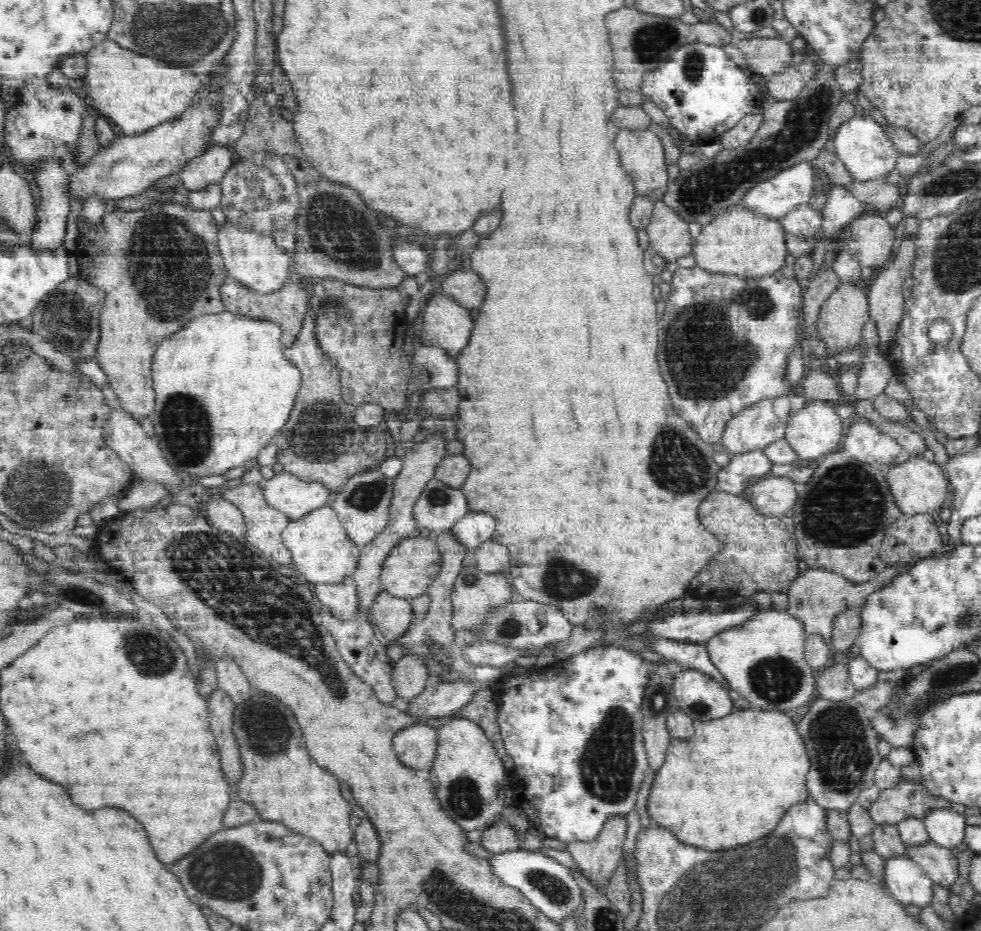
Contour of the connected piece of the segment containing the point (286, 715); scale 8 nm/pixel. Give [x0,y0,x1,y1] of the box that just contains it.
[232,688,354,854]

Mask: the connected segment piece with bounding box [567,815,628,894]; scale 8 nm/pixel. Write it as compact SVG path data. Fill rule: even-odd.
M614 815L605 822L604 828L592 842L567 843L567 851L577 868L600 894L601 888L613 878L623 859L627 826L624 816Z

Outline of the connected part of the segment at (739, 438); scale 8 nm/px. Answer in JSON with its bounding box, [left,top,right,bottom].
[721,399,789,455]

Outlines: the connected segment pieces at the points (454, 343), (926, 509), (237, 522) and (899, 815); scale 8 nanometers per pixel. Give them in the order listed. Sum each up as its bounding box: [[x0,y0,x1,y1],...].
[[415,291,472,359],[885,456,950,516],[207,494,247,540],[867,778,952,824]]

